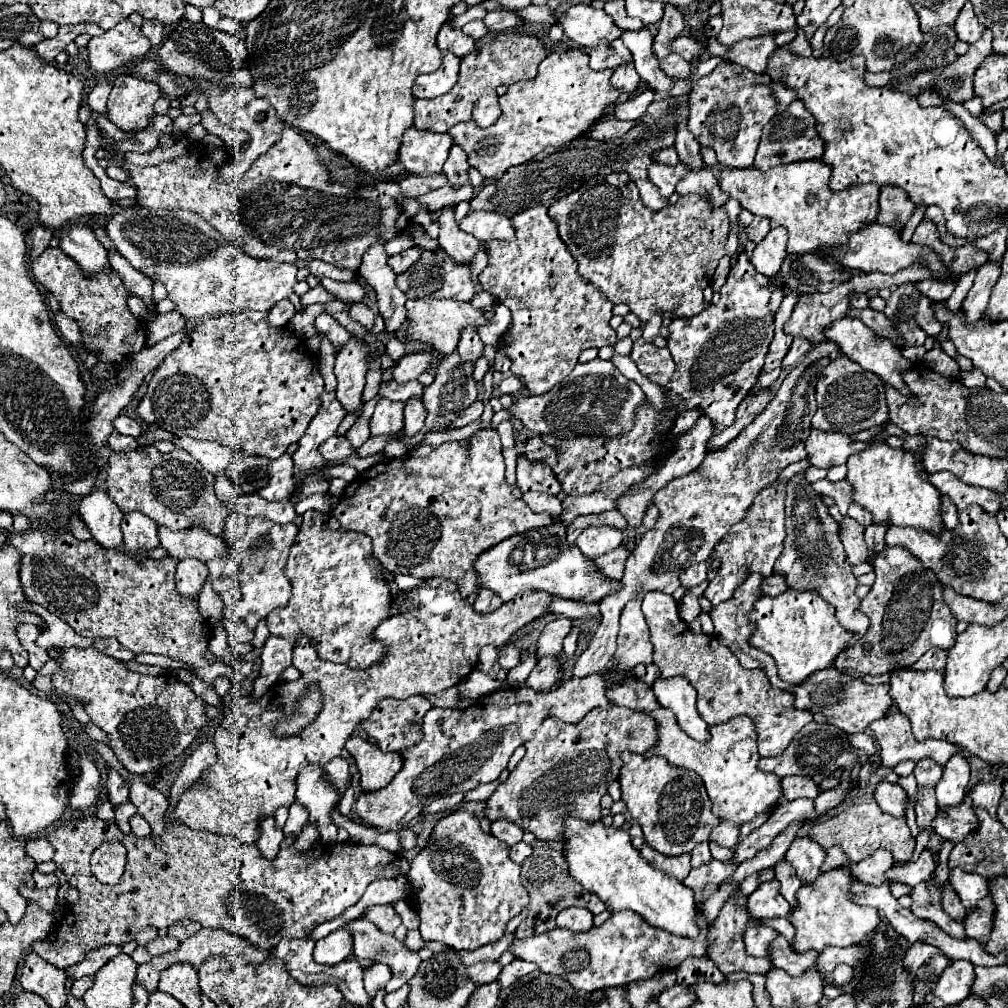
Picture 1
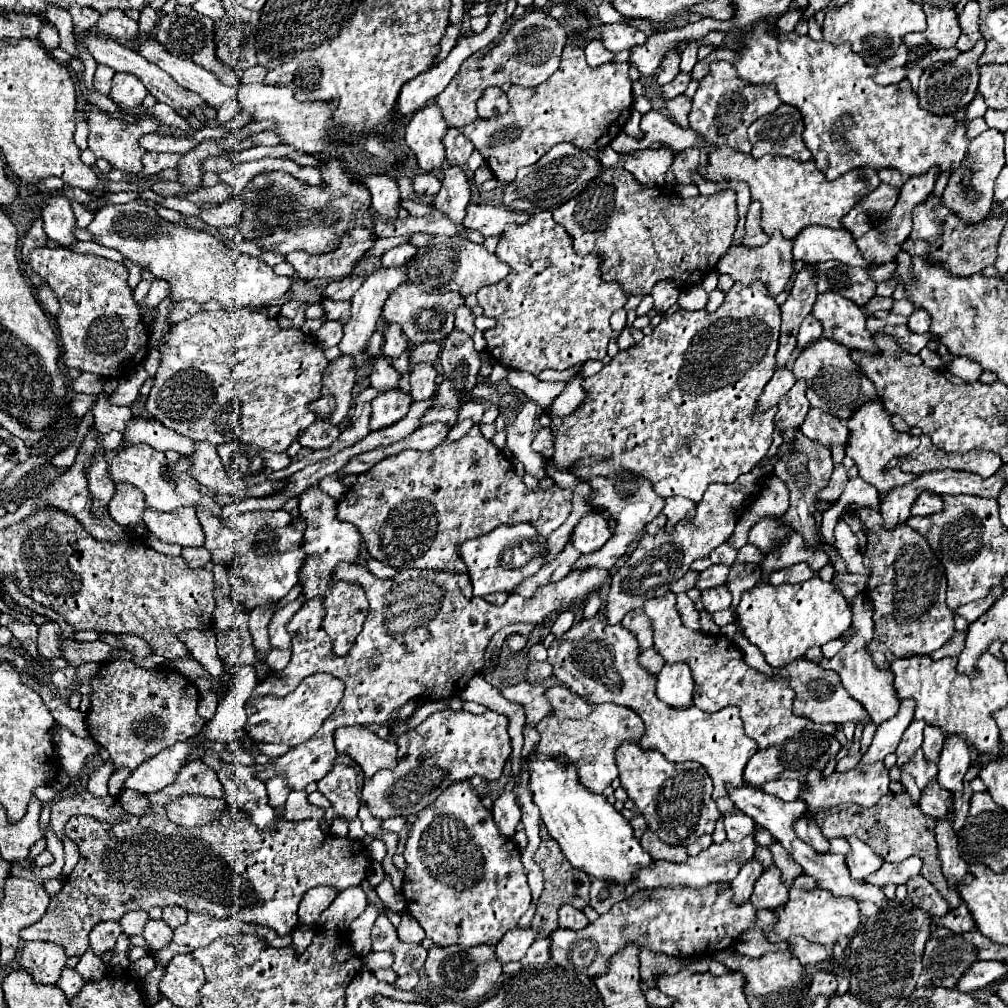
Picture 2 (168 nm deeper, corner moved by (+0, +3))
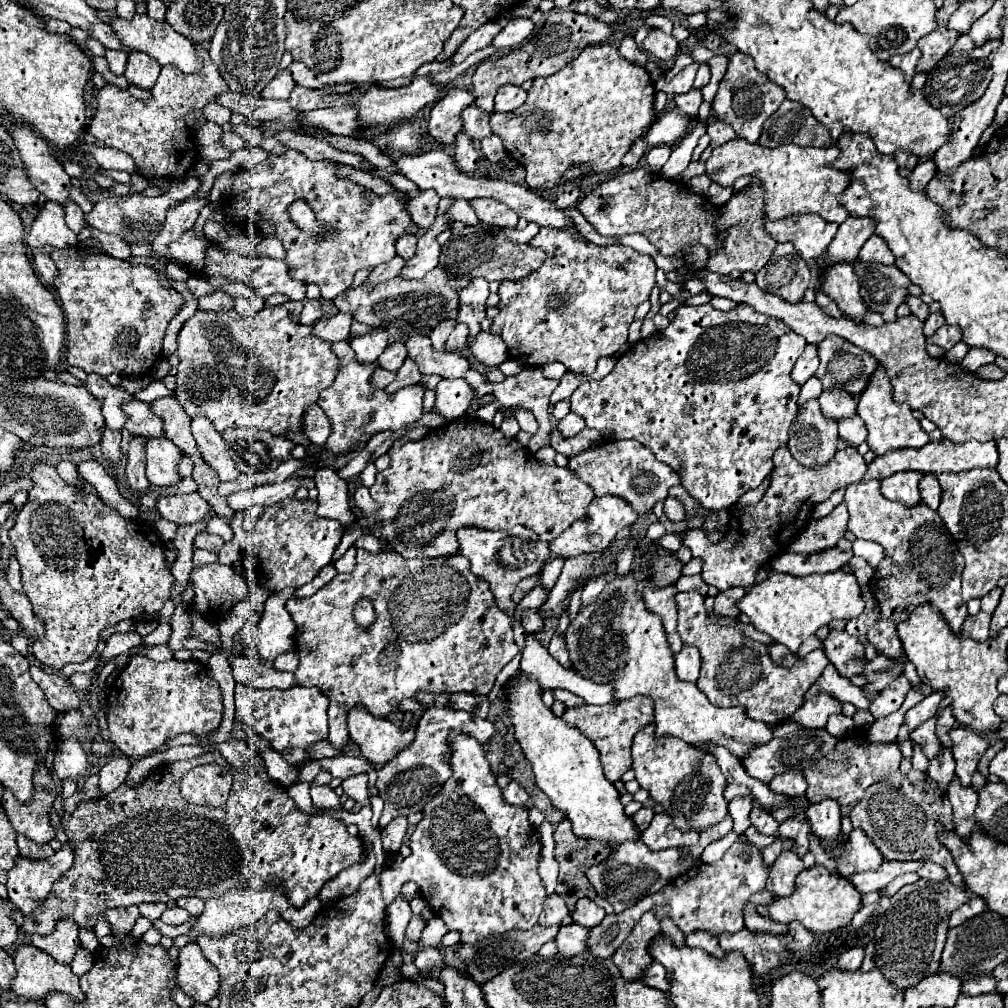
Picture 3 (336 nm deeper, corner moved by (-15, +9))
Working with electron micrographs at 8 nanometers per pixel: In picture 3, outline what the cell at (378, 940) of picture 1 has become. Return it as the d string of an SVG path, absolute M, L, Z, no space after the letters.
M398 896L386 908L386 934L396 948L404 942L404 932L406 932L406 926L410 922L410 918L412 918L412 910L402 896Z

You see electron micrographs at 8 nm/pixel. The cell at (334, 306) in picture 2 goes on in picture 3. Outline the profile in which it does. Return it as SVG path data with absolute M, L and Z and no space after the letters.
M436 266L432 272L428 272L422 280L404 280L394 278L384 284L378 284L376 288L354 288L348 292L342 292L334 298L334 304L340 312L350 312L352 318L360 324L368 326L384 326L384 328L414 328L416 332L430 332L436 328L442 320L456 320L460 312L460 290L470 284L468 278L452 278L440 266Z

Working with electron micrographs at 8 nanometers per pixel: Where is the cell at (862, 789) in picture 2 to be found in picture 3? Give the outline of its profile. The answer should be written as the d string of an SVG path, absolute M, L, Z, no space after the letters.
M856 734L844 736L838 740L838 746L828 756L824 756L824 760L818 760L816 764L812 764L812 768L804 770L808 782L806 798L812 804L822 802L826 798L836 798L840 806L854 806L856 802L862 800L868 786L872 786L874 782L882 782L890 774L898 772L900 762L902 762L902 752L896 742L870 744L864 740L862 734L858 738Z

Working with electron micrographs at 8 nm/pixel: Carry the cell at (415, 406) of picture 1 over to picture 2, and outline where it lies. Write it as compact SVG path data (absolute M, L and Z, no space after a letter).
M417 364L411 366L411 398L413 400L429 400L435 392L437 368L433 364Z

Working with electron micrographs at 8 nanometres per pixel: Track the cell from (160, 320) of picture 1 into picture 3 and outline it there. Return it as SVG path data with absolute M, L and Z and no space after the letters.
M220 290L208 294L208 296L202 296L198 300L198 310L230 310L232 308L232 298Z

